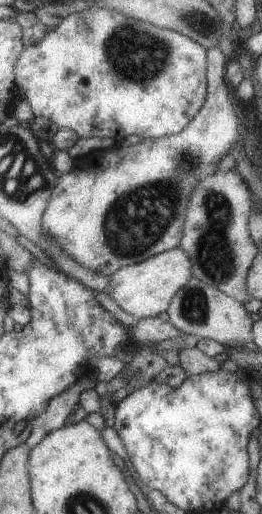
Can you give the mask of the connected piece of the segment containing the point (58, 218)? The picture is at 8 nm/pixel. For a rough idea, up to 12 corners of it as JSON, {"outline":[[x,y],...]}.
{"outline":[[218,45],[178,134],[57,176],[40,230],[108,277],[178,247],[200,178],[237,146]]}

